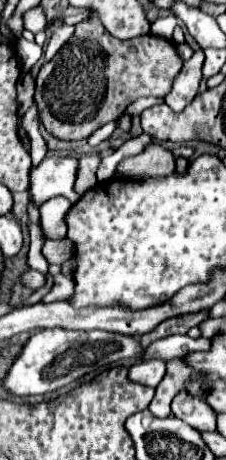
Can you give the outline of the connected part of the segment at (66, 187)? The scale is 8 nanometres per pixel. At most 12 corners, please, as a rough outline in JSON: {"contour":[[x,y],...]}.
{"contour":[[46,156],[30,170],[36,206],[54,196],[72,204],[78,158]]}

